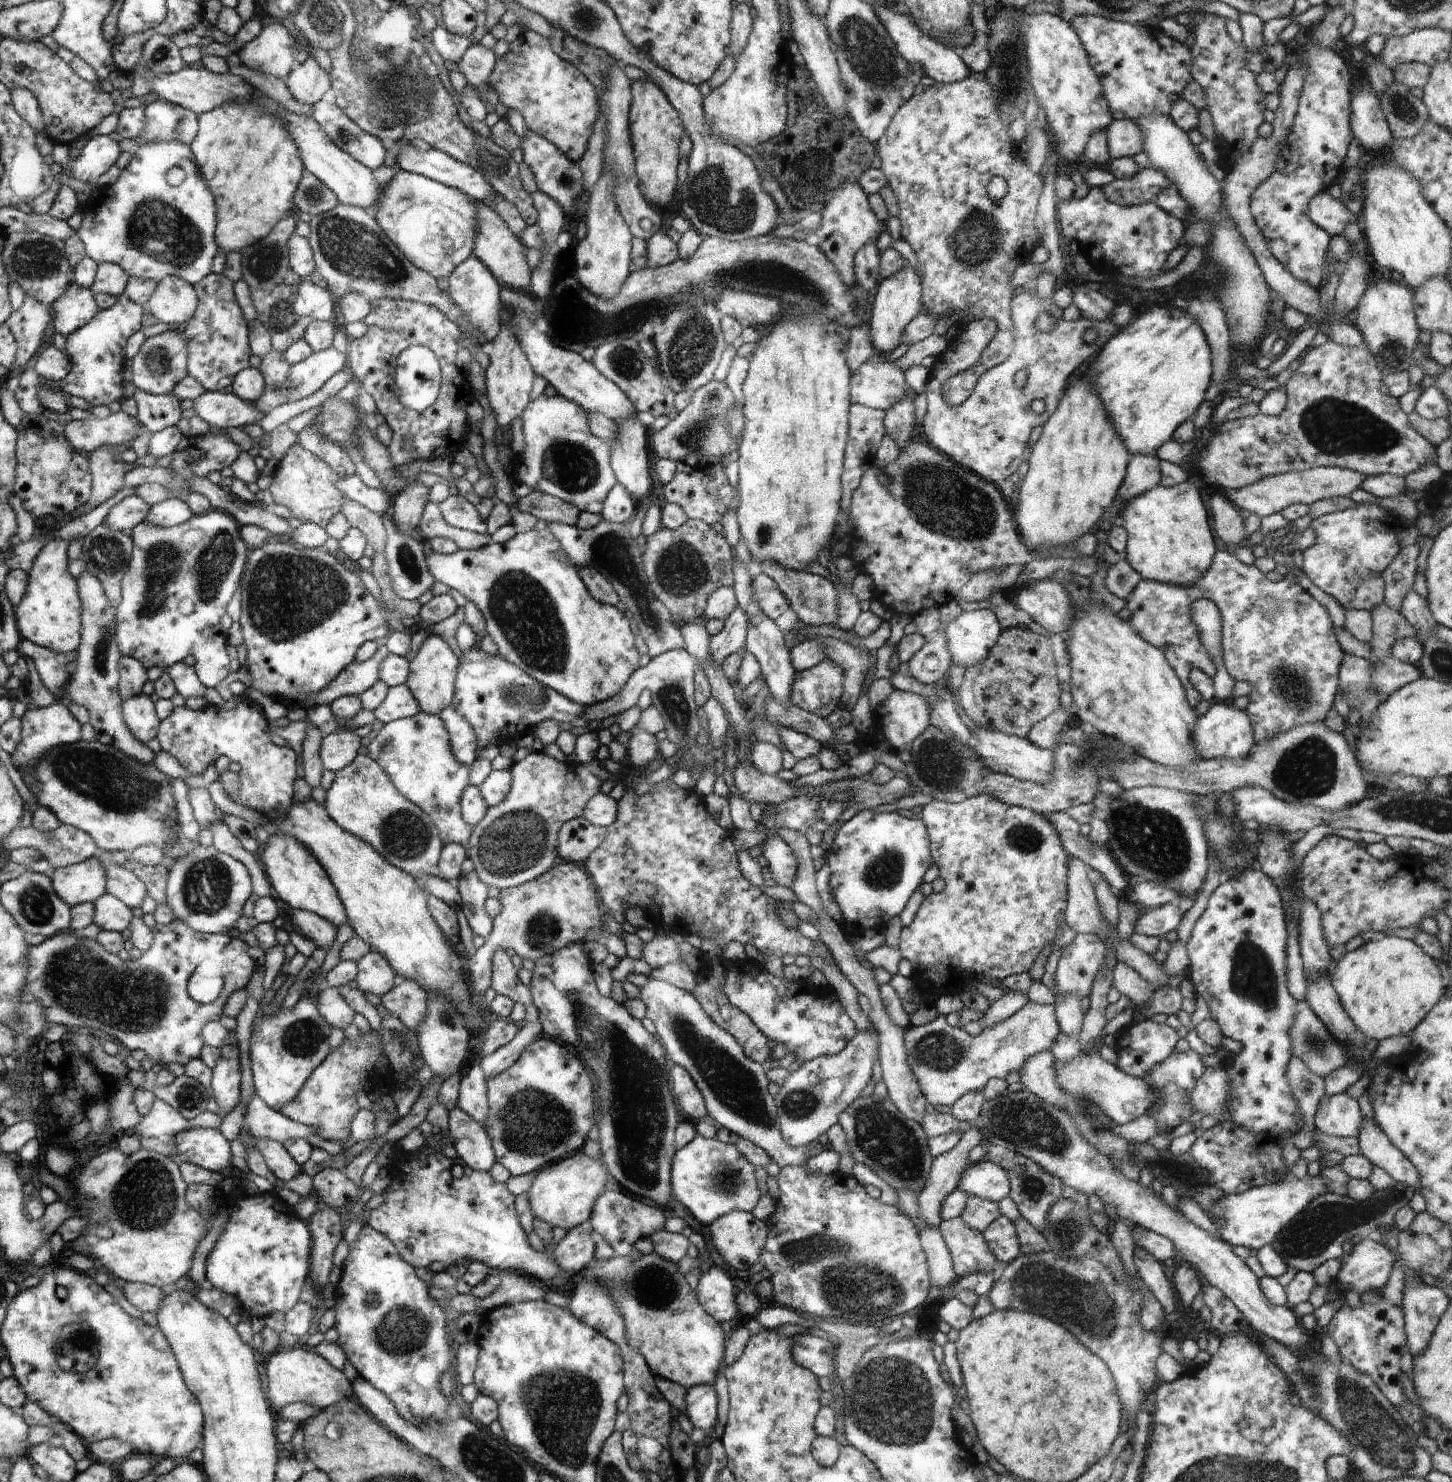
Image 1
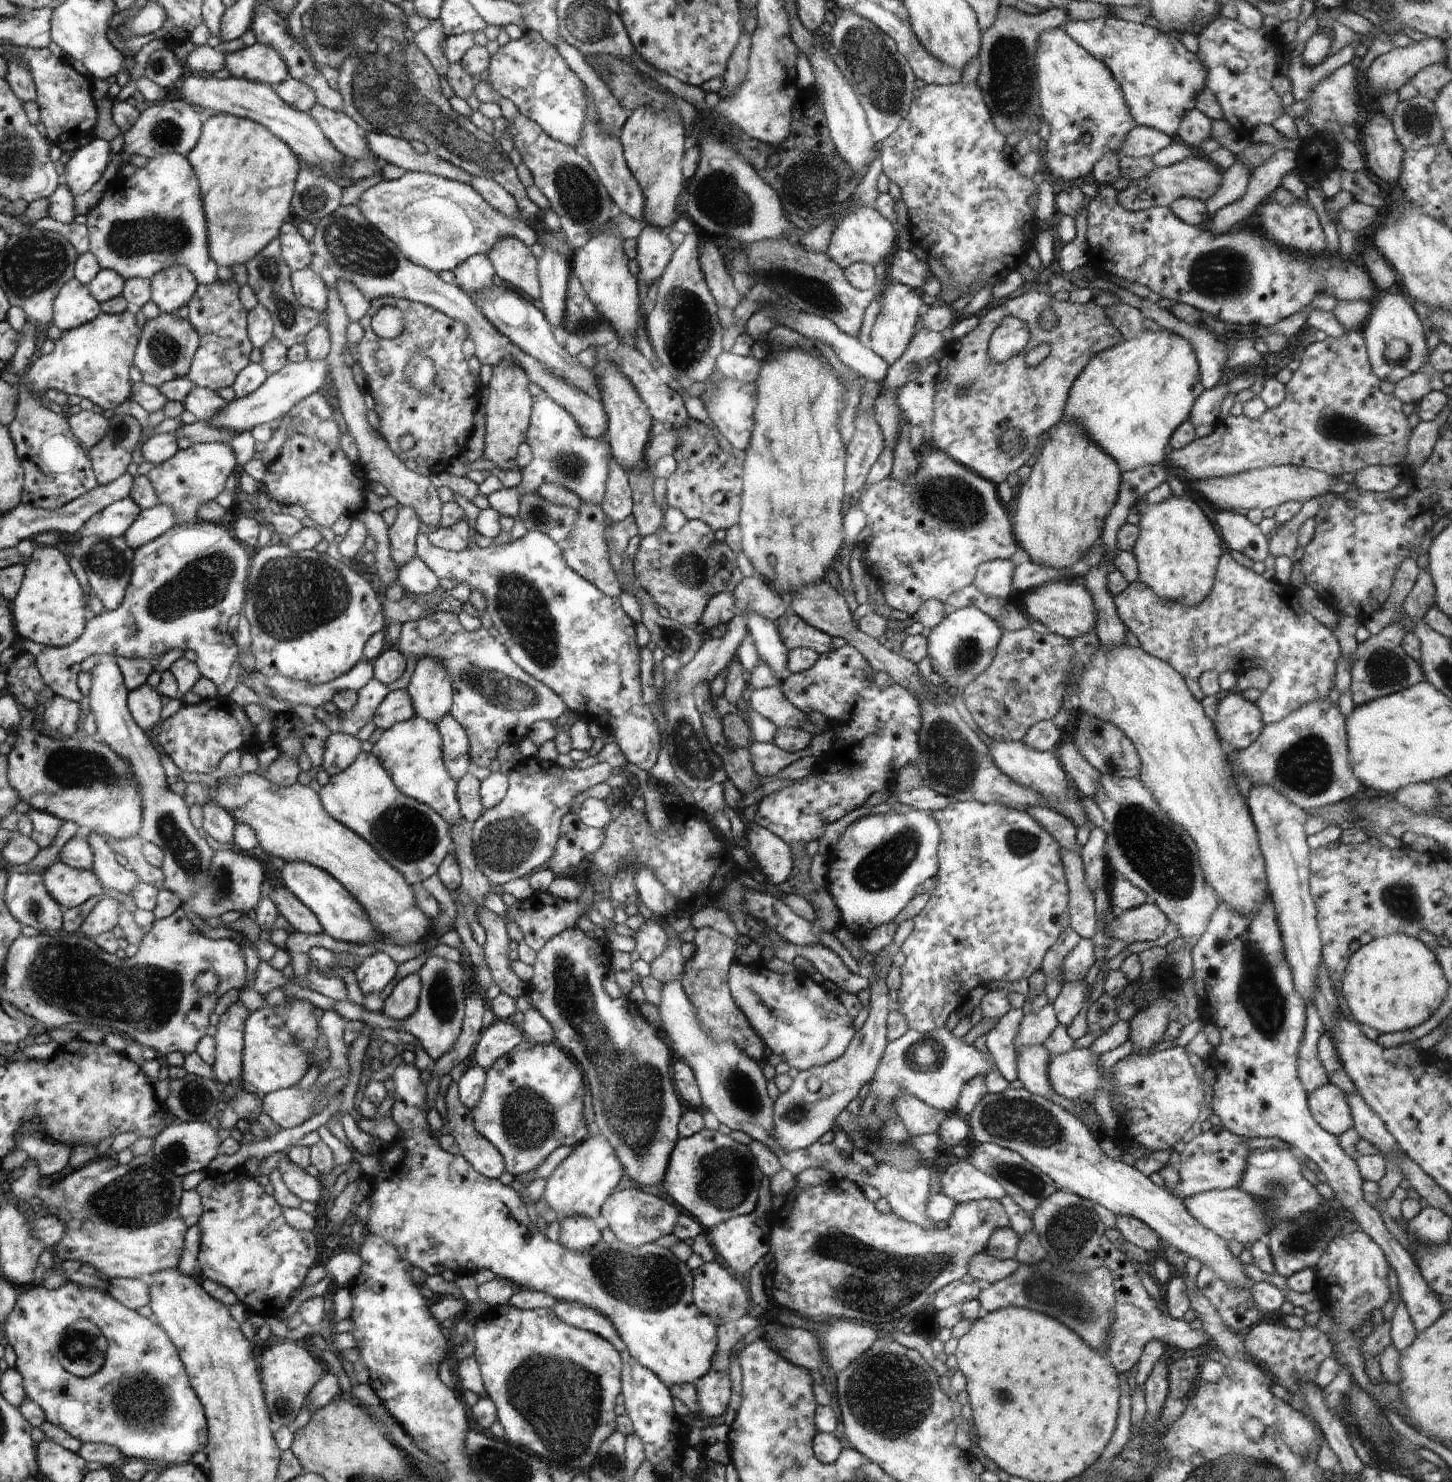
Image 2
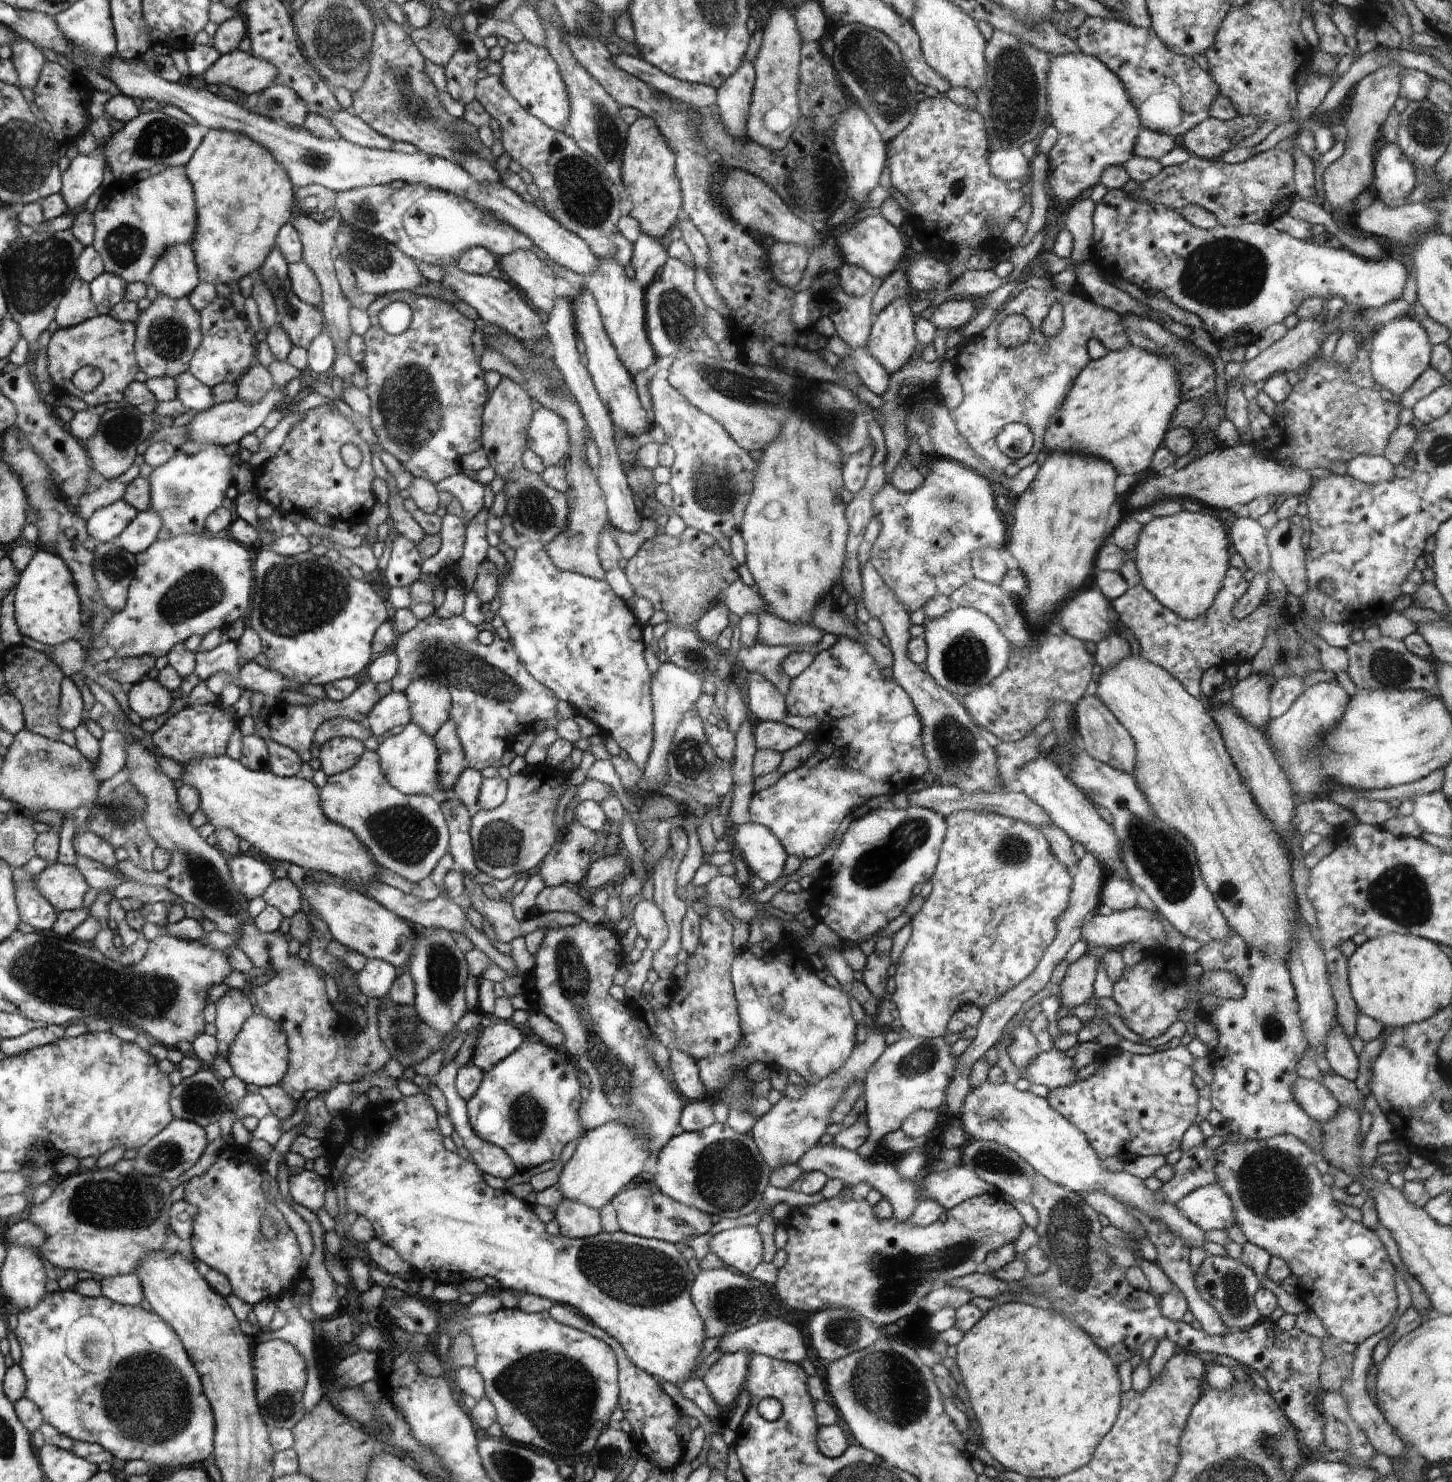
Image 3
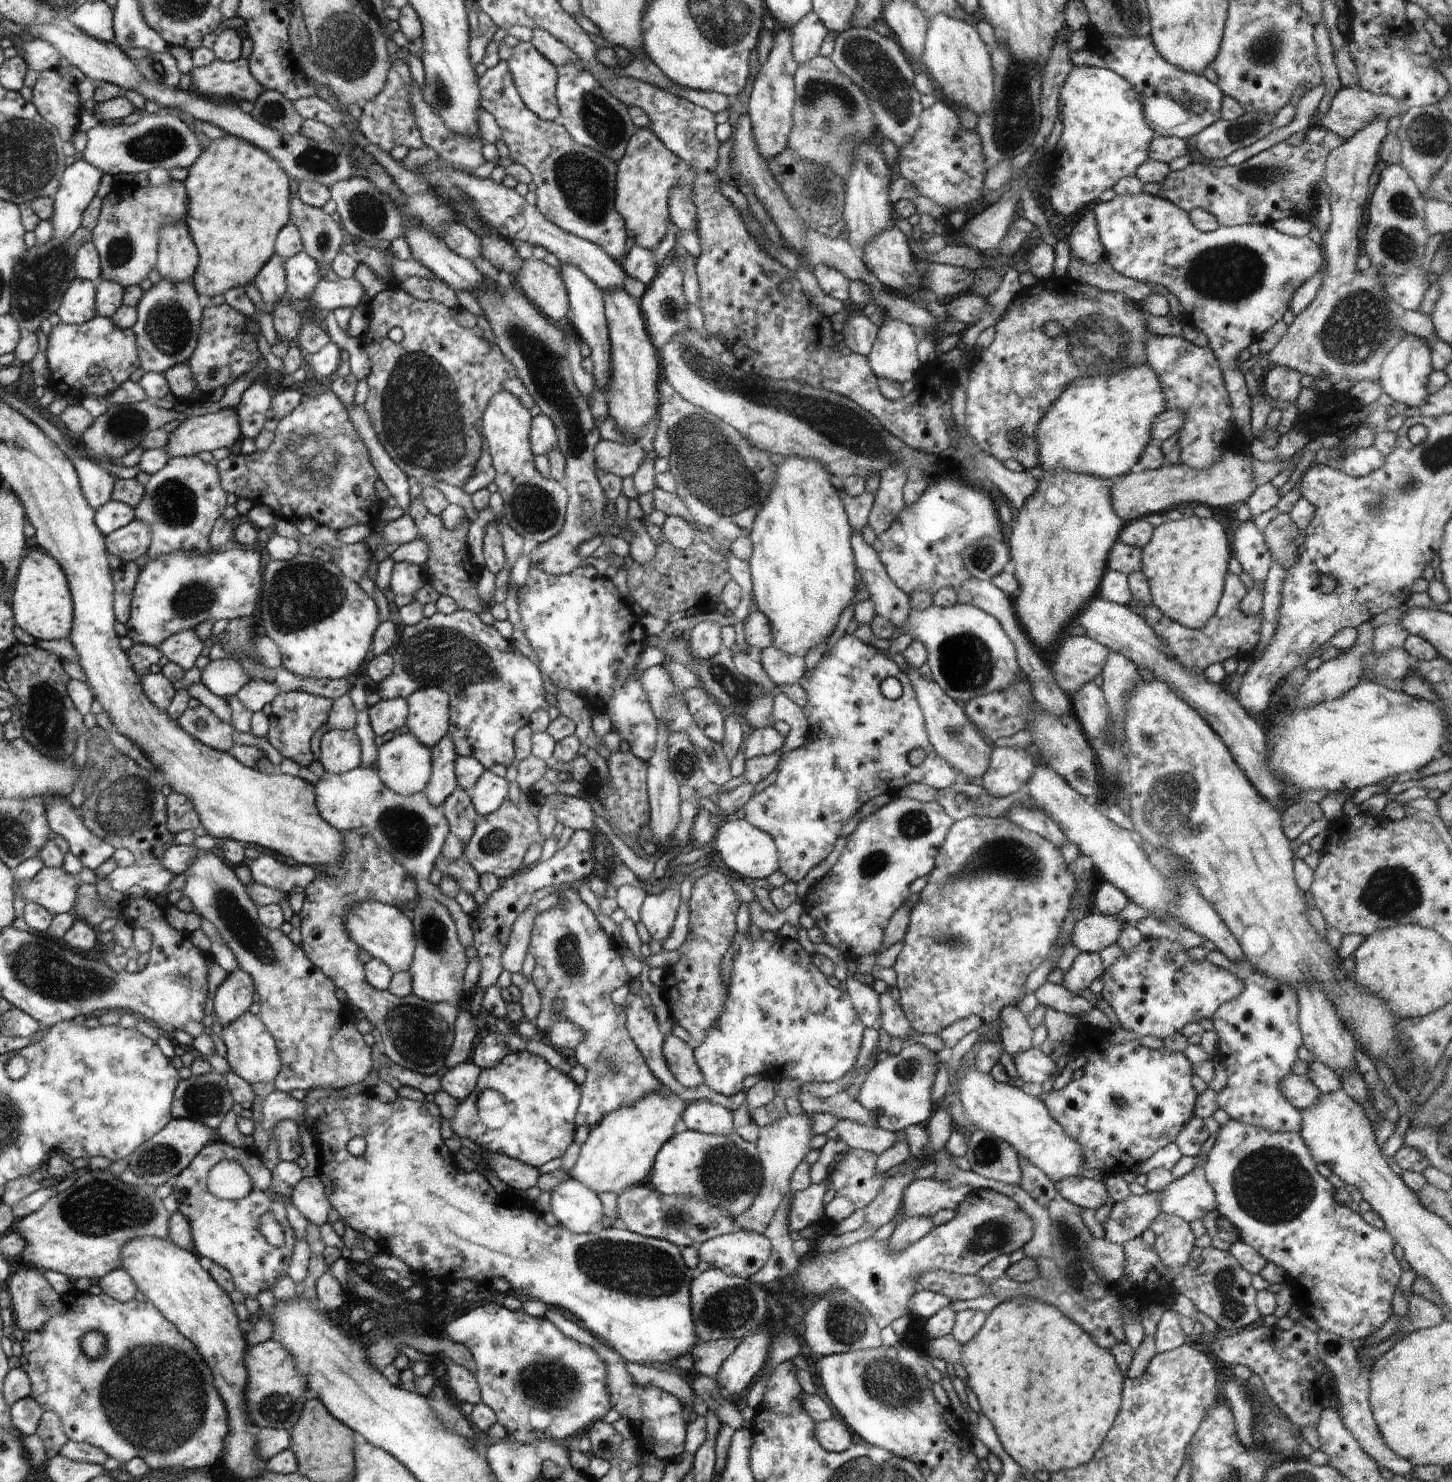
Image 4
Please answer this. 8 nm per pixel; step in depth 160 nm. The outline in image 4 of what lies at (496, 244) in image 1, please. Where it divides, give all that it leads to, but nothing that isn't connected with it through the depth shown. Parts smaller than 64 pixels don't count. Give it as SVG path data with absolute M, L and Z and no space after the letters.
M523 260L523 267L514 280L521 286L524 296L548 318L558 321L568 314L571 306L568 306L569 297L564 288L566 282L562 282L560 274L546 262Z

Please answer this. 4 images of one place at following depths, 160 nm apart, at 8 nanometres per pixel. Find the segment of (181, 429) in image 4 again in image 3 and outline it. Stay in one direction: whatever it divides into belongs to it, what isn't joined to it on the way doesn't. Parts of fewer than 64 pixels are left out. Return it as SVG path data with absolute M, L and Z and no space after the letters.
M274 385L263 399L256 404L248 404L239 401L237 398L231 401L224 401L217 405L201 411L189 422L189 440L202 442L204 445L212 445L223 448L228 444L238 443L242 437L255 432L258 426L262 425L266 416L273 408L281 407L286 398L284 389Z

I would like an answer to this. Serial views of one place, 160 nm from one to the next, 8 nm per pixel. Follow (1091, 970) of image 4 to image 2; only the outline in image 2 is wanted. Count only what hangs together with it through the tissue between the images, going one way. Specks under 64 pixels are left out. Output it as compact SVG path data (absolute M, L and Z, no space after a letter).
M1064 981L1061 983L1060 994L1054 999L1052 1006L1056 1011L1059 1024L1068 1027L1078 1012L1082 1010L1086 1001L1084 990L1087 989L1087 985L1085 981Z

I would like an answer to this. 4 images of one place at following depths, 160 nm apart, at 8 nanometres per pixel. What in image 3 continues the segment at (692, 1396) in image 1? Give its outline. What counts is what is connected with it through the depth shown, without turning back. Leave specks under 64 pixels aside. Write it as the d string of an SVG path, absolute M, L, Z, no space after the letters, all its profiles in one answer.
M744 1351L723 1354L703 1377L720 1407L730 1405L740 1394L749 1369L750 1354Z

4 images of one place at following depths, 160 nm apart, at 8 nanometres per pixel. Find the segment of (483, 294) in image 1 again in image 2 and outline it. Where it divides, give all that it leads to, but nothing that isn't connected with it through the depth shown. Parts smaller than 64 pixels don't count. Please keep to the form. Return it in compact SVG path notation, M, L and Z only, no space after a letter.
M480 253L460 263L453 272L455 274L454 283L474 299L480 291L493 285L492 278L494 278L495 268L488 255Z

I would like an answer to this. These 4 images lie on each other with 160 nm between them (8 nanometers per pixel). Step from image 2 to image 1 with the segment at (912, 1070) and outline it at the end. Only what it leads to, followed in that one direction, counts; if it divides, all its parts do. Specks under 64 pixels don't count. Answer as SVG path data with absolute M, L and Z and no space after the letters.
M1028 1001L1016 1014L1004 1022L992 1026L992 1028L983 1027L981 1034L975 1037L966 1033L962 1026L951 1026L944 1015L938 1014L935 1020L922 1026L910 1025L904 1033L904 1046L907 1062L931 1108L936 1104L953 1105L967 1092L982 1091L990 1079L1005 1079L1006 1075L1012 1071L1018 1073L1020 1068L1026 1064L1027 1058L1049 1051L1054 1047L1056 1037L1060 1034L1060 1027L1055 1015L1055 1005L1034 1004Z

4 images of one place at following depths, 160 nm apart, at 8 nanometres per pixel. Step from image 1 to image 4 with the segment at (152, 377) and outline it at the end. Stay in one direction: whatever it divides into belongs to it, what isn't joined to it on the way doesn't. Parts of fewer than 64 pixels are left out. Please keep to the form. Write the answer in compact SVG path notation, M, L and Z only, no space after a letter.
M160 280L144 293L137 305L137 322L131 329L139 340L140 367L146 373L164 374L193 356L200 336L204 303L193 282Z

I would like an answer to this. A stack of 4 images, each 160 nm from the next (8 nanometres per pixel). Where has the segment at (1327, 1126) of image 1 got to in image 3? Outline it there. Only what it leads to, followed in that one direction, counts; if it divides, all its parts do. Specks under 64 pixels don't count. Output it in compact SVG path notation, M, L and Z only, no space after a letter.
M1298 1077L1295 1082L1295 1099L1315 1121L1331 1117L1339 1102L1317 1080Z

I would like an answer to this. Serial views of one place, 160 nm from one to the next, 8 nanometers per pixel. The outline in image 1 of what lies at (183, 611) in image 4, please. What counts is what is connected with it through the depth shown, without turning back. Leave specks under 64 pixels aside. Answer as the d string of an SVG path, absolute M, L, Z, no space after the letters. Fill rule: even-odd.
M214 509L201 515L192 515L190 520L173 527L157 527L142 522L133 528L130 532L133 551L128 570L121 580L122 599L115 606L116 640L122 656L139 660L147 670L151 666L168 670L192 654L196 660L196 674L206 688L216 688L228 676L231 661L227 651L228 634L222 630L220 618L226 614L224 606L234 596L248 558L248 550L240 533L238 524L230 515L226 516ZM184 598L190 598L190 604L194 606L190 614L183 614L178 608ZM22 638L16 652L24 658L28 656L32 659L42 684L56 698L65 694L65 689L71 679L71 674L68 673L68 662L75 660L78 650L70 653L57 653Z

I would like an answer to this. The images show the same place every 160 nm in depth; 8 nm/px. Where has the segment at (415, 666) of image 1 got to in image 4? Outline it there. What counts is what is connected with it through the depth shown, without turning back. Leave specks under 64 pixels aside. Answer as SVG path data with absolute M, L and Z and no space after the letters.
M422 687L408 696L407 704L411 712L407 726L412 736L430 749L437 747L448 733L448 694L440 688Z

